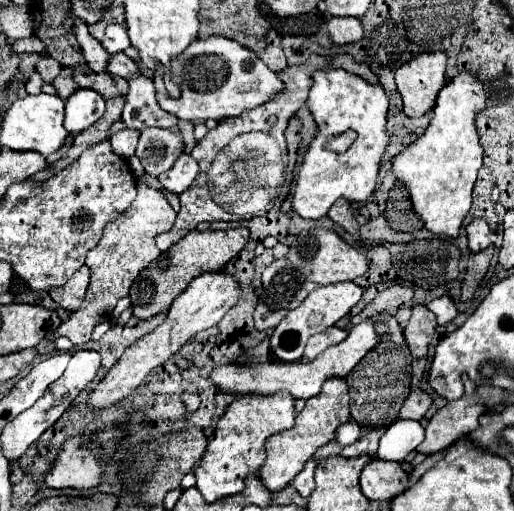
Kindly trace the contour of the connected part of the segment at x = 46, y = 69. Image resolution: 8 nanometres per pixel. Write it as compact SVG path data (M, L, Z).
M42 56L42 58L38 60L38 64L36 64L36 70L40 72L40 76L42 76L44 82L52 84L52 80L60 74L62 66L60 66L54 58L50 58L50 56Z

